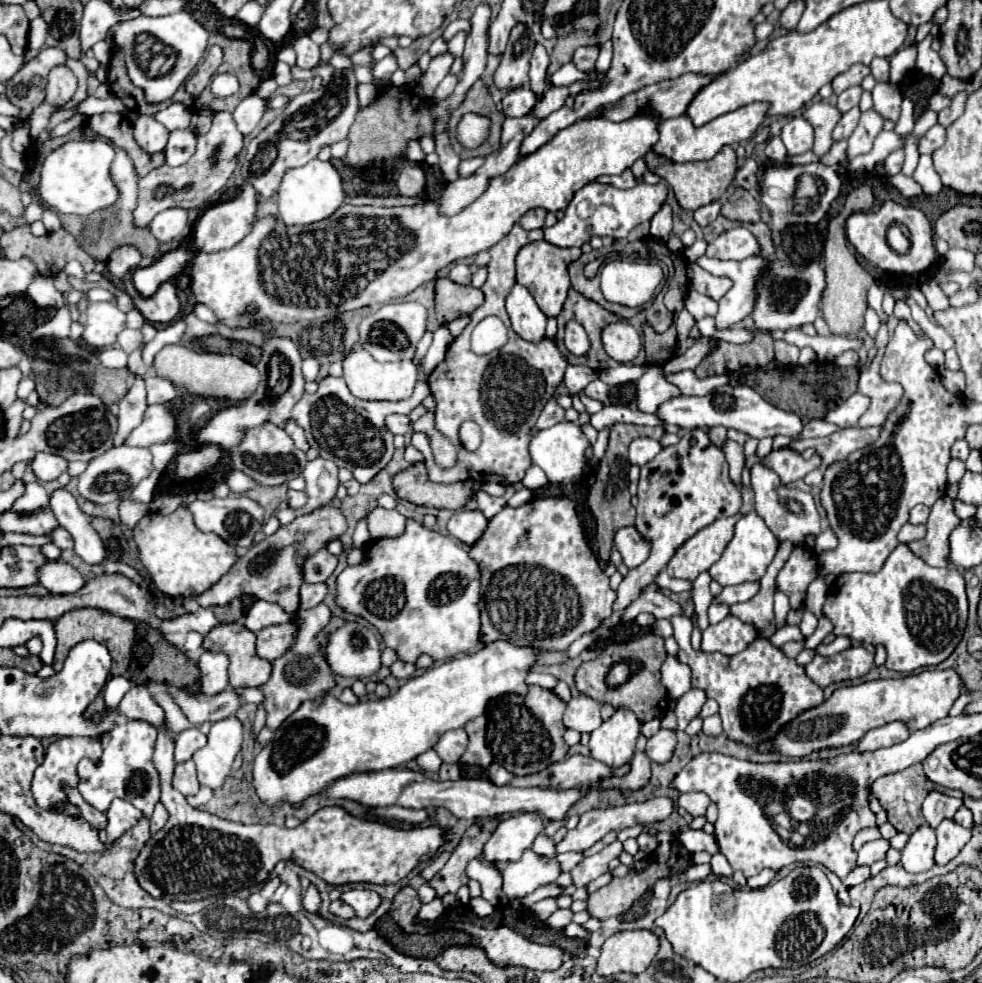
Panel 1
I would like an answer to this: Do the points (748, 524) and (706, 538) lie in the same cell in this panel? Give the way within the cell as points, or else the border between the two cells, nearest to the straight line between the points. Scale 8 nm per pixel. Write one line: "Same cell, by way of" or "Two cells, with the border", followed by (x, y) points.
Two cells, with the border (707, 572), (713, 563), (719, 561), (725, 547), (733, 538), (735, 523), (740, 519), (741, 515)

